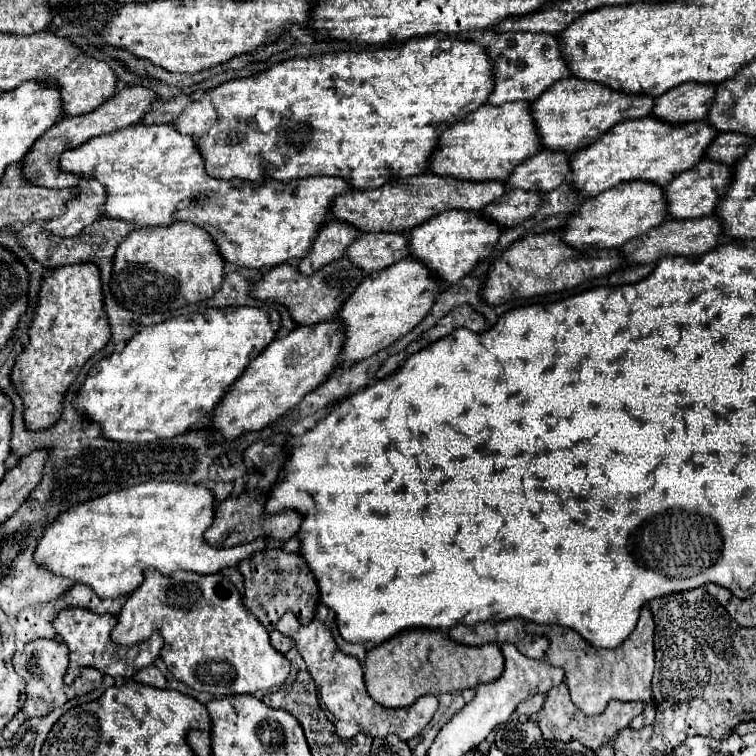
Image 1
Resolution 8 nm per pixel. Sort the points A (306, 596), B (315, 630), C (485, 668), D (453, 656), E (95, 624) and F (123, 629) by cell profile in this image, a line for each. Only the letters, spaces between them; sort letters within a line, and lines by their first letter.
A
B
C D
E
F

